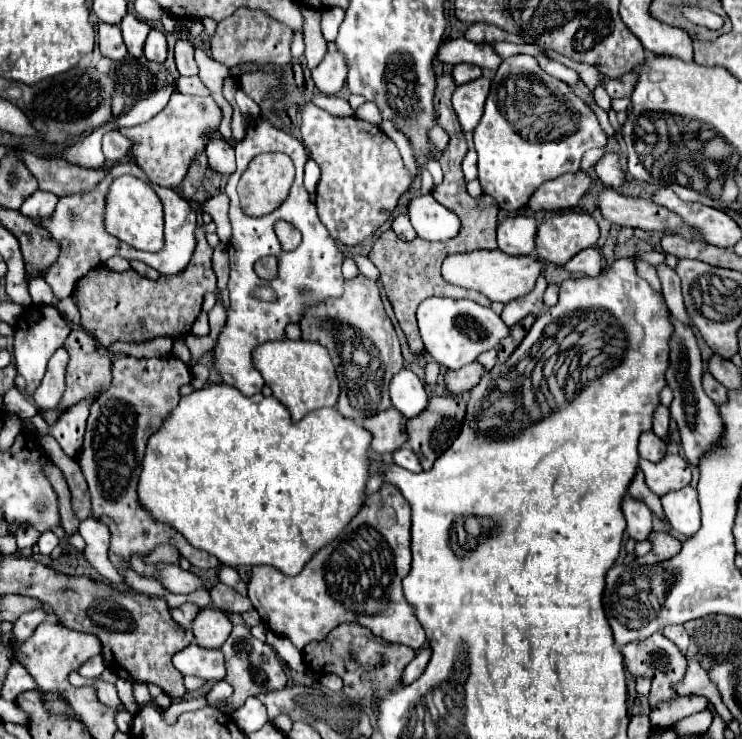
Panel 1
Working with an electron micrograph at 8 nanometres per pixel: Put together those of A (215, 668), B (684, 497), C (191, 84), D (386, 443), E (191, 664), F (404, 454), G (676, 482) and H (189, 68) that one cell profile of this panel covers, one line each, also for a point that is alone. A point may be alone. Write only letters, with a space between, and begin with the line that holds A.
A E
B
C
D
F
G
H

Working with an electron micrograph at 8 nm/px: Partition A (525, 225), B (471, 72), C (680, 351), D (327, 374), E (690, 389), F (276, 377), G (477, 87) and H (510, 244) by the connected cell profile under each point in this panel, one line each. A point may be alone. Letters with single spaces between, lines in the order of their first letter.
A H
B
C E
D F
G

